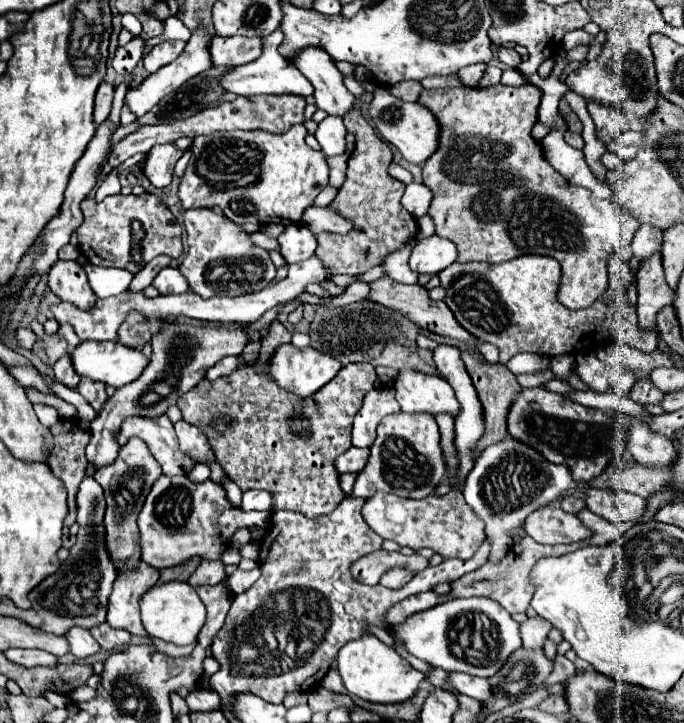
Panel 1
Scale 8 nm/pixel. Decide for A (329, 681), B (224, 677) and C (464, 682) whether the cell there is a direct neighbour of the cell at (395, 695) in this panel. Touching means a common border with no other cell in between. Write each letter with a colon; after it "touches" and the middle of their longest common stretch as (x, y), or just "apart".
A: touches (342, 681)
B: touches (348, 641)
C: apart

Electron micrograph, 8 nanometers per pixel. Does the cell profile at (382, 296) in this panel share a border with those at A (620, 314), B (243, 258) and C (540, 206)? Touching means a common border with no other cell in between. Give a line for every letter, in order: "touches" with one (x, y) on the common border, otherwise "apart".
A: touches (458, 321)
B: apart
C: apart

